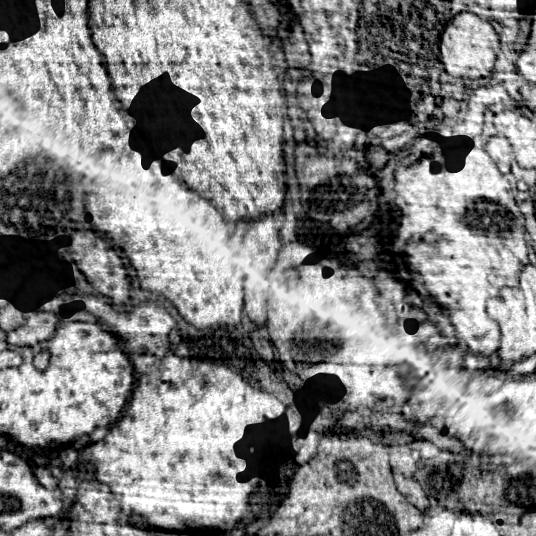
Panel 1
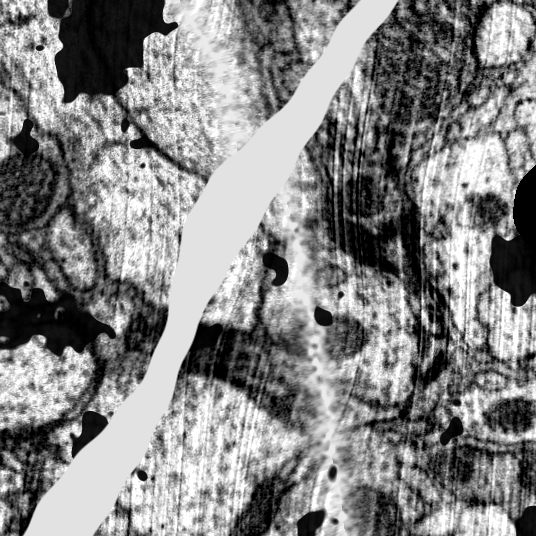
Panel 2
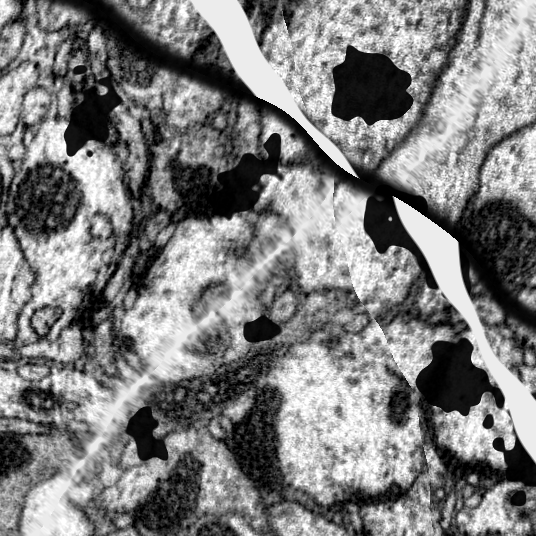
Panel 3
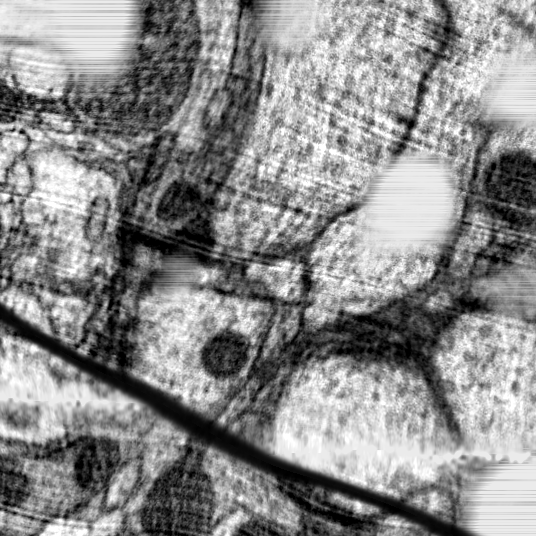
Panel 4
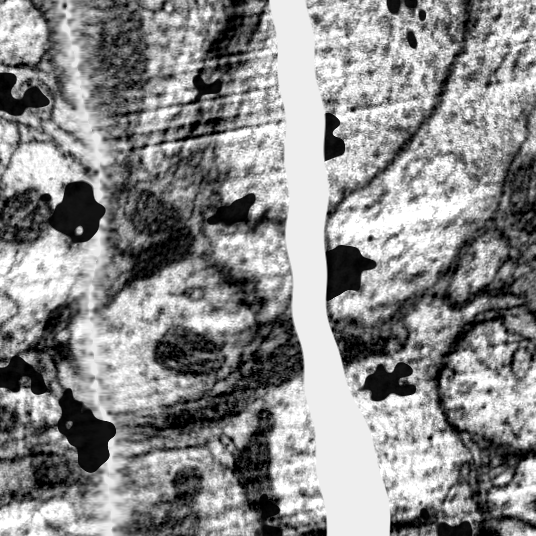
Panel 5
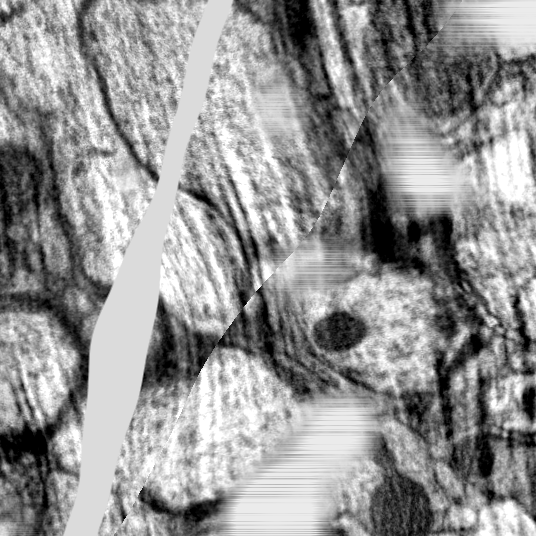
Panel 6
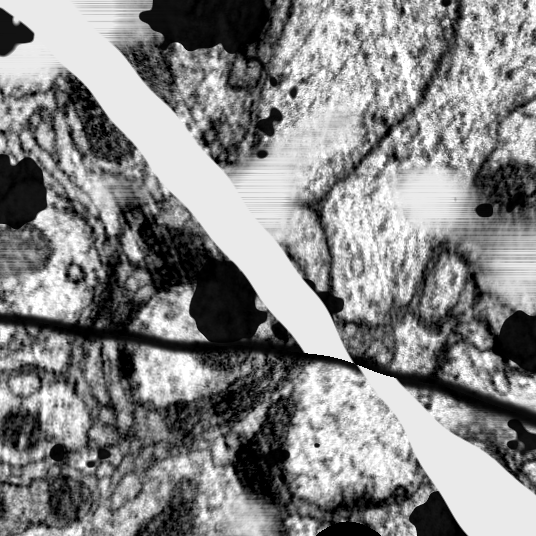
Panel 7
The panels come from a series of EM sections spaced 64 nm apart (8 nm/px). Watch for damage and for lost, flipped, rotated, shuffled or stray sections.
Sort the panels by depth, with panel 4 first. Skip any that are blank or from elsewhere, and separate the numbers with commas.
4, 6, 2, 1, 5, 7, 3

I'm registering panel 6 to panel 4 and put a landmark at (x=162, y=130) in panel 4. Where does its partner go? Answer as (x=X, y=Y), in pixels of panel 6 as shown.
(x=412, y=111)

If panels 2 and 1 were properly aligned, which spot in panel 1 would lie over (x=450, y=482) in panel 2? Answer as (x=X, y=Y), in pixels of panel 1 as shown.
(x=443, y=494)

